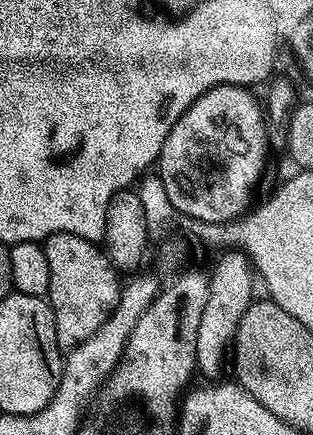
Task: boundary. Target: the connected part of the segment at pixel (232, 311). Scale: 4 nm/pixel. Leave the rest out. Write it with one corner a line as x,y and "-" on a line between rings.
240,249
225,250
224,256
210,267
208,284
210,297
206,299
206,310
202,313
202,325
198,325
198,345
196,346
196,365
199,374
216,377
220,366
226,363
226,356
230,351
230,344
236,337
238,321
242,321
242,313
254,301
252,290
258,287
258,275
253,268
252,261

